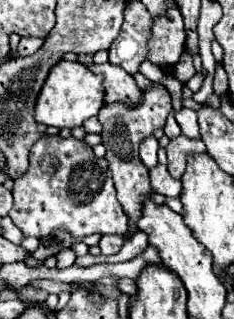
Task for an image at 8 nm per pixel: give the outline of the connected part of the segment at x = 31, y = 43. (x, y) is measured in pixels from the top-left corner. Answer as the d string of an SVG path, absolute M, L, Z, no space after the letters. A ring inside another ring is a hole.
M20 38L20 44L18 44L18 54L20 56L28 56L28 54L34 54L40 46L42 46L42 38Z

